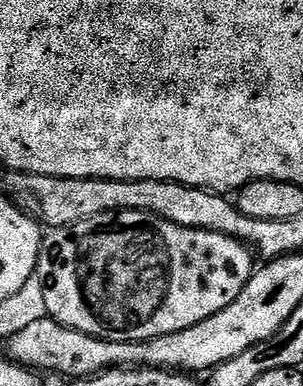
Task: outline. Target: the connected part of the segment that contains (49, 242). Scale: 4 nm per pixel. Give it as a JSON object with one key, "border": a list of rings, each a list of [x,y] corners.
{"border":[[[114,211],[94,215],[94,219],[82,219],[82,223],[68,225],[65,229],[45,232],[40,258],[36,264],[35,280],[40,281],[40,297],[44,300],[43,312],[58,323],[107,341],[149,341],[158,335],[186,331],[186,327],[194,327],[194,323],[202,323],[202,319],[210,319],[210,315],[218,315],[218,311],[230,307],[230,303],[234,303],[238,295],[242,295],[242,287],[246,287],[246,283],[252,278],[254,272],[252,257],[254,258],[253,250],[236,237],[215,233],[209,229],[178,227],[158,215],[150,215],[142,211]]]}

